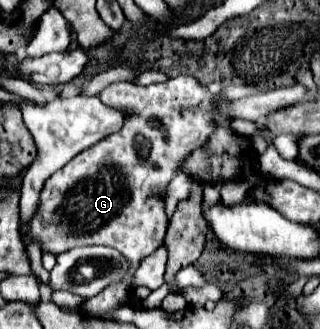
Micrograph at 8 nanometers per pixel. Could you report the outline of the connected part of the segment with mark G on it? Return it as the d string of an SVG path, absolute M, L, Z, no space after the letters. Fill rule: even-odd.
M183 75L147 86L133 85L129 81L111 83L99 97L105 105L117 109L125 107L129 111L123 131L81 151L45 181L39 211L29 223L29 233L27 237L23 235L23 241L29 243L37 239L41 249L55 255L81 245L109 245L131 261L133 273L143 257L163 245L167 229L165 203L147 199L147 191L151 187L167 187L169 181L181 172L181 165L189 153L207 141L217 117L215 101L219 97L207 93L197 79ZM151 119L157 119L161 127L149 127ZM133 125L135 137L145 135L151 143L147 159L143 159L137 149L133 151L135 155L121 155L121 151L125 151L125 129L127 133L133 133ZM153 163L155 167L147 167Z

